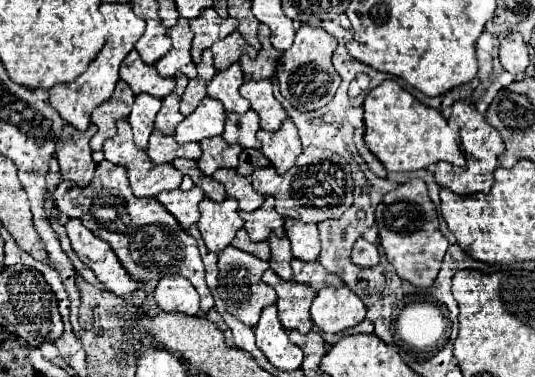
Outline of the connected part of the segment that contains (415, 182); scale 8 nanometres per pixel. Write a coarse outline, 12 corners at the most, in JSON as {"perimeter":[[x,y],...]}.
{"perimeter":[[420,179],[376,209],[400,279],[430,287],[448,241]]}

